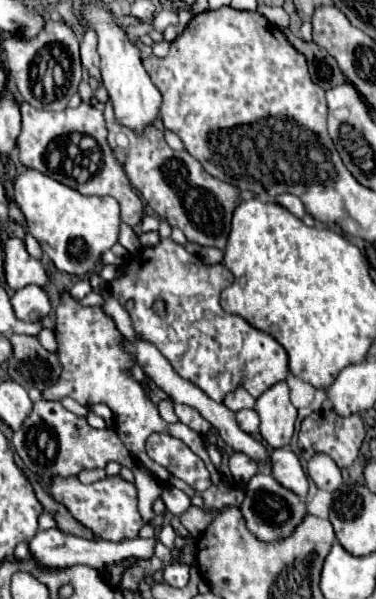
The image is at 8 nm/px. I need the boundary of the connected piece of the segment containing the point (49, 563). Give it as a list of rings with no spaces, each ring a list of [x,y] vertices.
[[[48,529],[48,531],[38,531],[36,537],[30,541],[30,559],[34,559],[38,565],[46,567],[46,569],[62,569],[62,567],[72,567],[78,563],[90,565],[94,569],[104,569],[112,563],[120,563],[128,557],[136,557],[136,559],[146,559],[154,553],[154,545],[156,539],[124,539],[122,543],[110,543],[104,539],[98,541],[88,541],[76,535],[66,535],[60,529]]]

